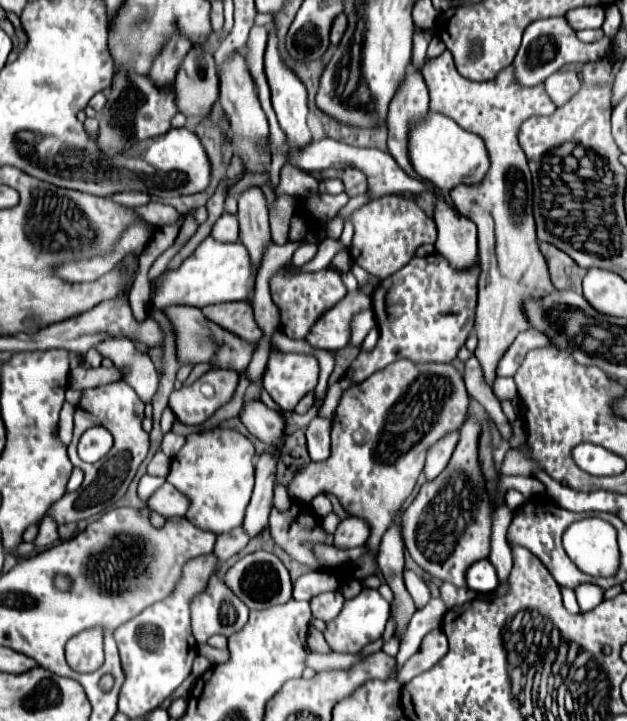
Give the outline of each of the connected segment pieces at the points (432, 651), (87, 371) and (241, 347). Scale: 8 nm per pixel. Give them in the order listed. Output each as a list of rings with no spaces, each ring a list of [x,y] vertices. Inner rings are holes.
[[[432,630],[426,634],[426,638],[422,640],[420,650],[402,666],[402,670],[398,672],[398,682],[406,684],[410,682],[414,676],[426,672],[428,668],[432,668],[444,654],[448,652],[448,640],[446,634],[442,630]]]
[[[116,366],[110,368],[74,368],[70,370],[70,378],[68,378],[68,386],[74,390],[86,390],[86,388],[98,388],[98,386],[106,386],[112,382],[120,382],[124,378],[122,370]]]
[[[166,306],[166,308],[162,308],[162,312],[168,316],[168,320],[174,326],[176,358],[178,358],[180,366],[186,366],[186,364],[194,366],[194,364],[206,362],[210,366],[228,368],[228,370],[236,370],[236,372],[242,372],[248,368],[248,364],[258,348],[256,342],[242,340],[236,334],[232,334],[230,330],[224,330],[222,326],[204,318],[202,310],[194,308],[194,306]]]

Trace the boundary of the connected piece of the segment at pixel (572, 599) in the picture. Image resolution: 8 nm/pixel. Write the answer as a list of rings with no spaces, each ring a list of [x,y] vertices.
[[[562,588],[562,598],[564,598],[564,608],[572,614],[578,614],[580,608],[578,608],[578,602],[576,602],[576,596],[574,596],[574,590],[570,588]]]

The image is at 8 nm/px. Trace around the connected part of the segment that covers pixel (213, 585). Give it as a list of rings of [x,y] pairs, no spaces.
[[[212,576],[208,588],[192,600],[192,632],[198,644],[210,636],[232,636],[248,622],[248,608],[224,586],[220,576]]]

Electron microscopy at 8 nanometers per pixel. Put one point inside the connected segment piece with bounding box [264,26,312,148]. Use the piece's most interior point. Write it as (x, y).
(289, 97)

